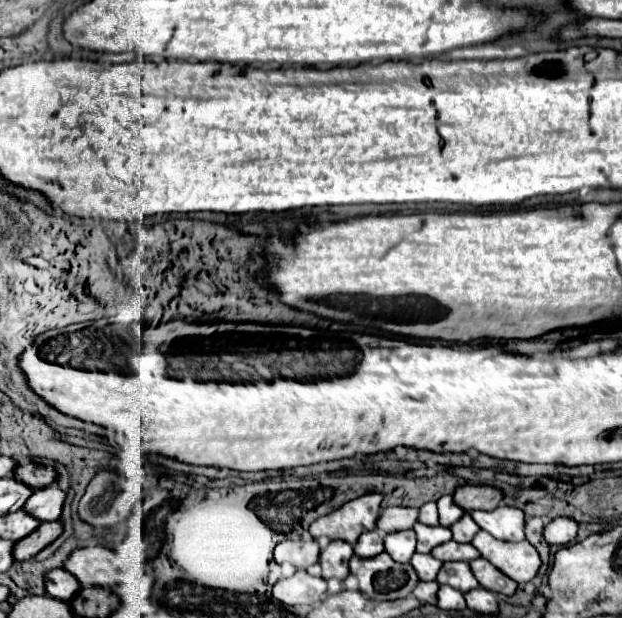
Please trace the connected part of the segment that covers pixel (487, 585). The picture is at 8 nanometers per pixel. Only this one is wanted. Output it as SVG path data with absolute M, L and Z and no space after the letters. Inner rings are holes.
M479 557L475 561L469 563L477 581L481 583L483 589L493 591L493 593L501 593L501 595L513 595L517 589L517 583L511 581L505 573L501 573L499 569L495 569L487 559Z

